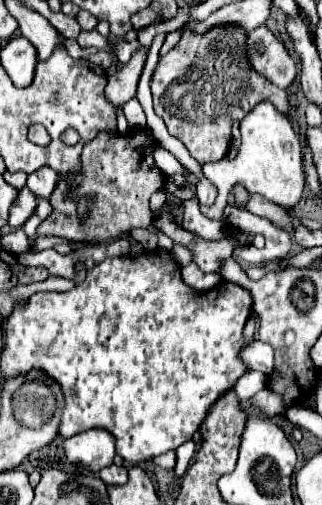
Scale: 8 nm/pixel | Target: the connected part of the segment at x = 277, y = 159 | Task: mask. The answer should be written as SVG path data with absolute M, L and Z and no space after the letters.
M258 102L246 118L240 120L240 150L238 156L230 160L220 160L216 164L204 164L202 174L218 188L218 196L212 206L200 204L210 220L222 218L224 206L228 204L228 192L236 182L242 182L250 194L262 194L270 202L290 208L298 204L304 190L304 170L302 170L302 154L300 154L300 140L288 120L286 114L280 114L272 102Z

